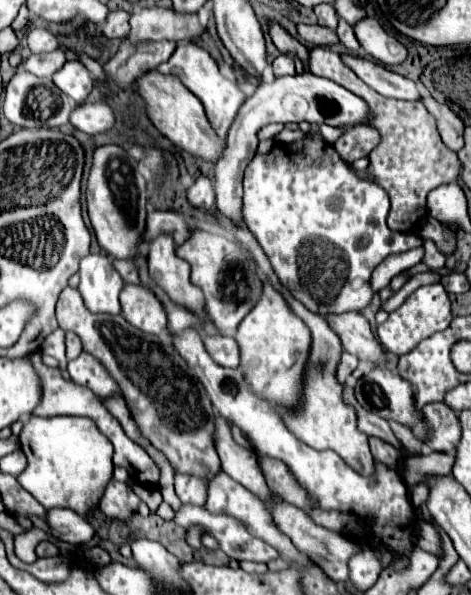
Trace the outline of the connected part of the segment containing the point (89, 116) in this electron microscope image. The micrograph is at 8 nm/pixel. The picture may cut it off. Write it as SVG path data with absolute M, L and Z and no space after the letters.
M87 102L73 108L69 122L85 134L101 134L115 124L115 116L105 102Z

